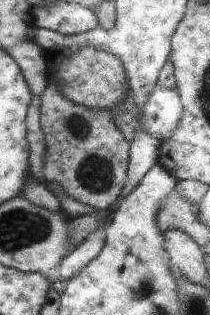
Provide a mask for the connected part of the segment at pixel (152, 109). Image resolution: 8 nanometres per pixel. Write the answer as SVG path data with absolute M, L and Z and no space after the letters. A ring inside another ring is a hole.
M157 83L141 109L141 127L162 143L175 132L182 112L183 105L177 90Z

